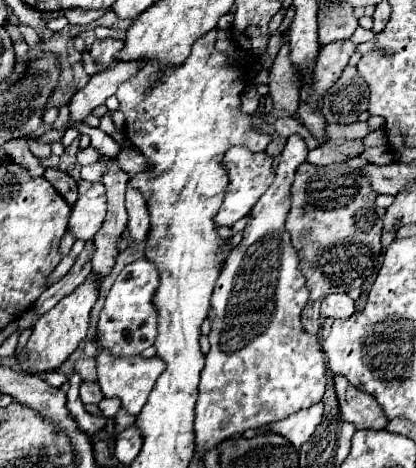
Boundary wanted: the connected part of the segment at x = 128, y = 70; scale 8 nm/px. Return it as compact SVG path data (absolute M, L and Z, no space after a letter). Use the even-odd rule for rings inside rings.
M118 61L110 69L96 73L90 77L88 85L80 91L70 101L70 121L66 127L72 127L72 123L82 121L90 111L98 105L102 105L110 95L116 93L116 89L126 83L130 77L134 77L142 69L144 61Z

